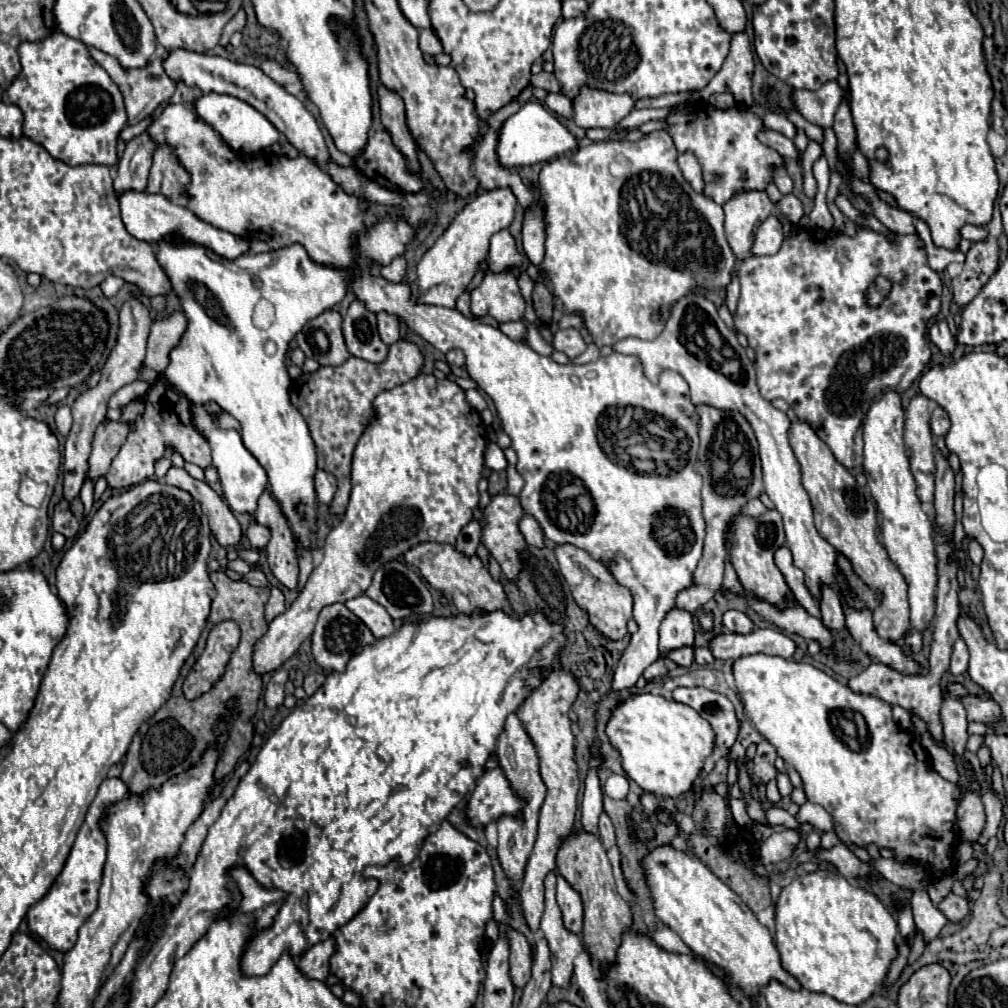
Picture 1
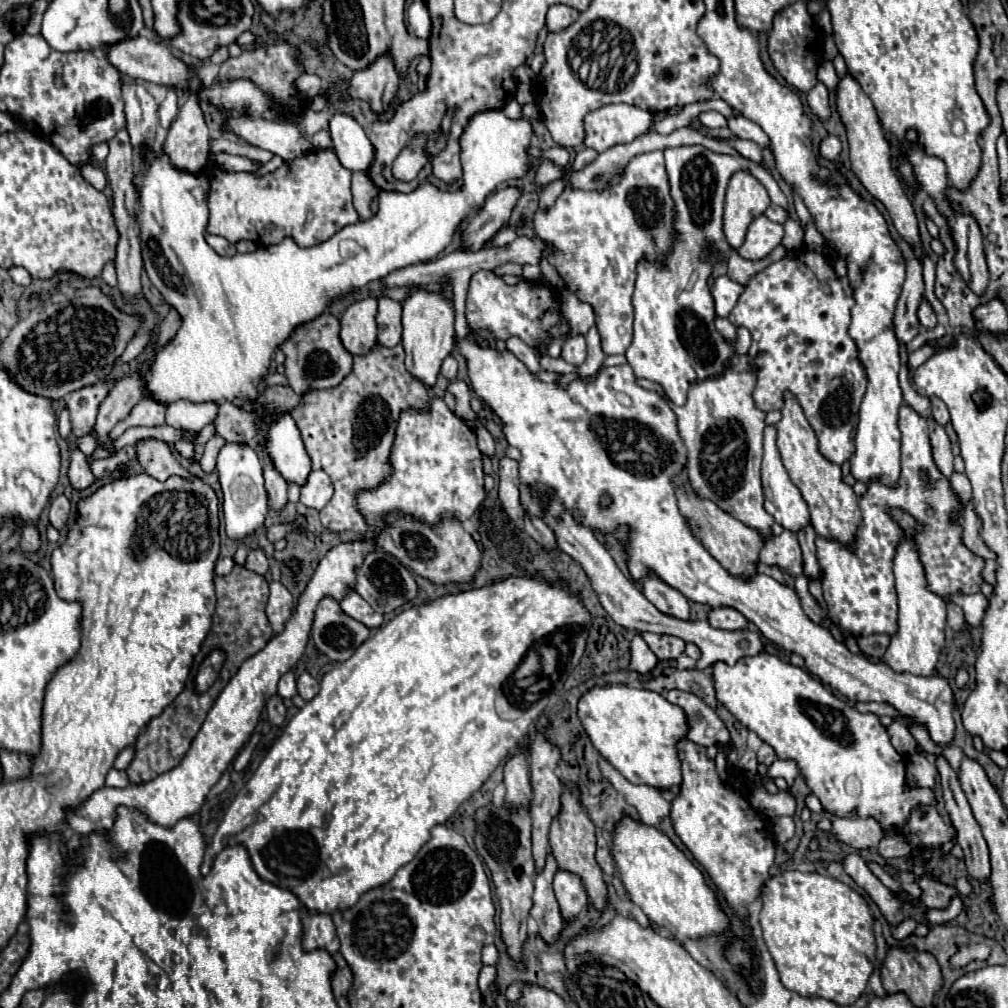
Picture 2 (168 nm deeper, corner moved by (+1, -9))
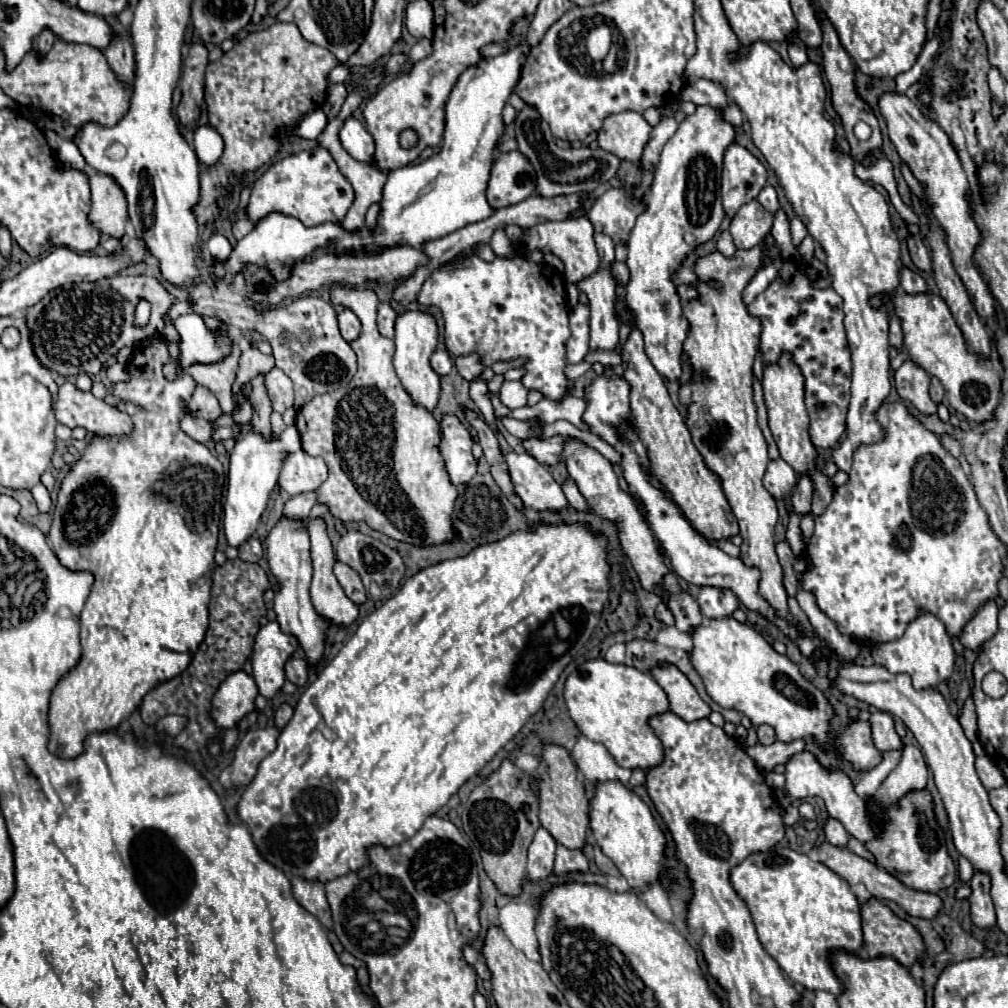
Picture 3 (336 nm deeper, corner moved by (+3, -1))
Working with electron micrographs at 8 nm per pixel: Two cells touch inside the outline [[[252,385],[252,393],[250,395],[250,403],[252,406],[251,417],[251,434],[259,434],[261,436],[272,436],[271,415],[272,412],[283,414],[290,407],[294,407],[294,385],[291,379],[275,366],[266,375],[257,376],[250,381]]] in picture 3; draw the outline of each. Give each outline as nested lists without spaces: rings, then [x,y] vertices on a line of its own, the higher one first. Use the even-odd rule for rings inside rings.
[[[275,366],[264,375],[264,386],[266,389],[266,395],[270,399],[272,412],[283,414],[284,411],[290,407],[294,407],[294,385],[291,379],[281,371],[281,369]]]
[[[257,376],[250,381],[250,384],[252,385],[252,393],[250,395],[252,406],[250,433],[270,437],[273,435],[270,421],[272,406],[268,395],[266,395],[264,376]]]

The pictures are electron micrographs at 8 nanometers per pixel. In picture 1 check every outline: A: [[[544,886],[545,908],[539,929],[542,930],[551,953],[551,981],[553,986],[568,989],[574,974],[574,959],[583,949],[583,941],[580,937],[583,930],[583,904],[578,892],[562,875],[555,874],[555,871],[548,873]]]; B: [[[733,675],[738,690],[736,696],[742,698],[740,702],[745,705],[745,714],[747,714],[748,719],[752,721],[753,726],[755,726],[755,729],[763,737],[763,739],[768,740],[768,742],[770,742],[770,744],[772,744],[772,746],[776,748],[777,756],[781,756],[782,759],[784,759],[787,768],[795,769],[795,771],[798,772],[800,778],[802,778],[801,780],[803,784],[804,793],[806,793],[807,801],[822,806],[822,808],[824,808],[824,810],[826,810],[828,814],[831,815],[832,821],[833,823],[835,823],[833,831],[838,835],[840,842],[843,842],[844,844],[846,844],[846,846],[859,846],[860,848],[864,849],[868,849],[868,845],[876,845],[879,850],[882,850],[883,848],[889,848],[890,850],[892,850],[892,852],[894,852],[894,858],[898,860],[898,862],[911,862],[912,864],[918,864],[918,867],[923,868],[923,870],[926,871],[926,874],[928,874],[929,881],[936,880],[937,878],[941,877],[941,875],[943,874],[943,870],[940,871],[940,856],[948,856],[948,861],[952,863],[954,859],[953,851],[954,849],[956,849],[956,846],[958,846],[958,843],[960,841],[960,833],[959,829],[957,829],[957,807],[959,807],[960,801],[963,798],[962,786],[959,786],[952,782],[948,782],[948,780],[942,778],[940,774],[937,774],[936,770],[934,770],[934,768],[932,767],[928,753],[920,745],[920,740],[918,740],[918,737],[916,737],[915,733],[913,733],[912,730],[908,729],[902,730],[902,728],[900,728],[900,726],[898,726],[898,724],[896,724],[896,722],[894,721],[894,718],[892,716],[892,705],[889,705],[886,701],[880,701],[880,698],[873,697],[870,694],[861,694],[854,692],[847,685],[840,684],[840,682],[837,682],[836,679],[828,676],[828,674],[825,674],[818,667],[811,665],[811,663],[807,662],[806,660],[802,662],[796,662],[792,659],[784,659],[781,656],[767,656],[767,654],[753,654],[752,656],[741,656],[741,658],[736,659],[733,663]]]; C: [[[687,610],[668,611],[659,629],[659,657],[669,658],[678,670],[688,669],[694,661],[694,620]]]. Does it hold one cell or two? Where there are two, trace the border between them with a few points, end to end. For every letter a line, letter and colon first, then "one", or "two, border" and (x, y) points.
A: two, border (557, 875), (555, 899), (561, 914), (562, 924), (579, 936)
B: one
C: two, border (692, 647), (688, 645), (680, 646), (671, 650), (667, 654), (668, 657)

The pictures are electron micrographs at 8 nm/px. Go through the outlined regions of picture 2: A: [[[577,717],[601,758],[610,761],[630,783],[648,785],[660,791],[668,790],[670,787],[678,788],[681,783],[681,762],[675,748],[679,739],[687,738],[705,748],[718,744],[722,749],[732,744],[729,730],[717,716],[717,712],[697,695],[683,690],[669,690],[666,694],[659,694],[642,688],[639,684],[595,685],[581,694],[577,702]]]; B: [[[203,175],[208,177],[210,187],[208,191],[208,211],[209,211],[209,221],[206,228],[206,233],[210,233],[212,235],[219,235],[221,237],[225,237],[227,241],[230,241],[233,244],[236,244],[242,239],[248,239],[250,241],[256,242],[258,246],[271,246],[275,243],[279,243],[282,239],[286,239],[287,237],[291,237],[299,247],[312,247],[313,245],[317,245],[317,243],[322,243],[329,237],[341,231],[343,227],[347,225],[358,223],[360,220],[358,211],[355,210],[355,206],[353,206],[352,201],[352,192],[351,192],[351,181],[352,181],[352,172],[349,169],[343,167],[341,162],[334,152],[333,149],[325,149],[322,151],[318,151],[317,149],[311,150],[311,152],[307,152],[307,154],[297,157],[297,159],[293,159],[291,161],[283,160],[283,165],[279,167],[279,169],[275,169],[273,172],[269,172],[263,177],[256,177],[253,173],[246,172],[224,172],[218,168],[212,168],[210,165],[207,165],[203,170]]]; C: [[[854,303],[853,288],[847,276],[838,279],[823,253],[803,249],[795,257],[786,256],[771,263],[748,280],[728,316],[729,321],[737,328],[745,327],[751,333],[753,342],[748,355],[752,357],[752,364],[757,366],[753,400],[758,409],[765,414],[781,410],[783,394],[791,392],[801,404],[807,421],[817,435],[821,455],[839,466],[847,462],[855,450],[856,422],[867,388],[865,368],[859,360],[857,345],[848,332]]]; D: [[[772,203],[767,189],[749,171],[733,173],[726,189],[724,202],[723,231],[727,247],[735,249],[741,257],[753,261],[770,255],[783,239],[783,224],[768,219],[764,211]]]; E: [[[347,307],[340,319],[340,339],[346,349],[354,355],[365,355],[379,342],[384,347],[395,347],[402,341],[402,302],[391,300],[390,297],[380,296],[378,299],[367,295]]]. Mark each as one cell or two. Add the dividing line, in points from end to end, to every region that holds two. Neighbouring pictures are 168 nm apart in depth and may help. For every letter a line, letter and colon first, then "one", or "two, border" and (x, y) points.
A: two, border (664, 694), (670, 702), (677, 704), (683, 711), (687, 728), (686, 737)
B: one
C: one
D: two, border (763, 214), (759, 214), (748, 225), (744, 239), (736, 250)
E: two, border (377, 299), (374, 319), (377, 332), (376, 339), (378, 341)

